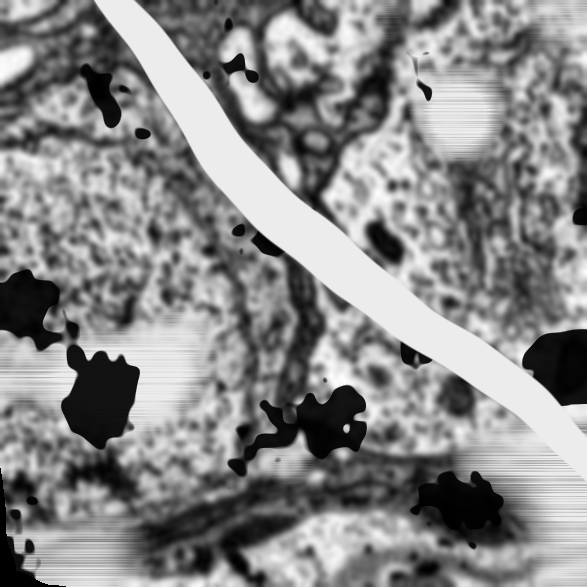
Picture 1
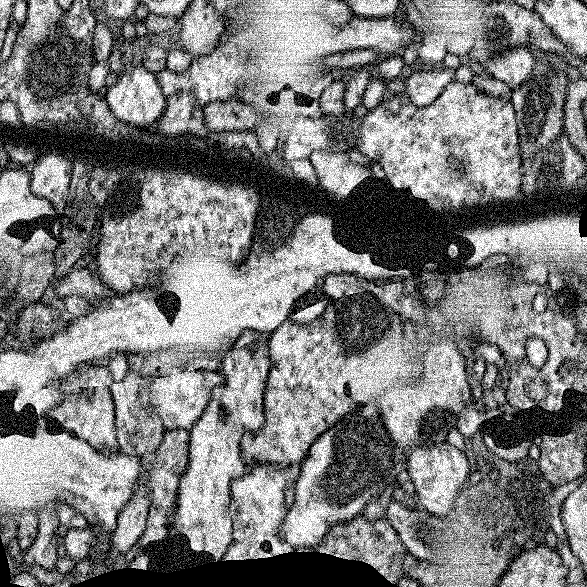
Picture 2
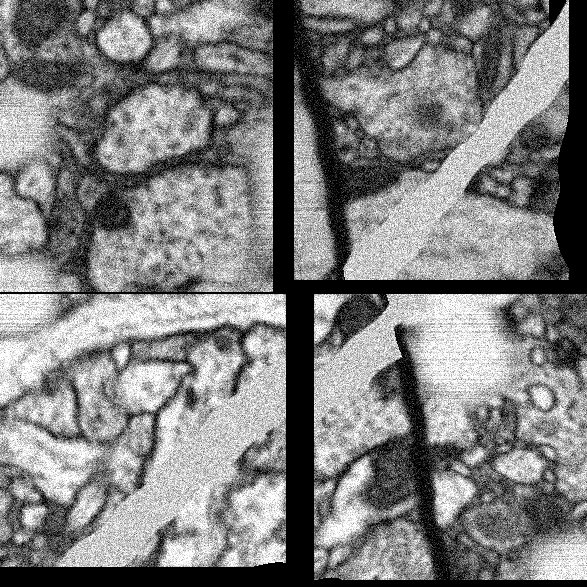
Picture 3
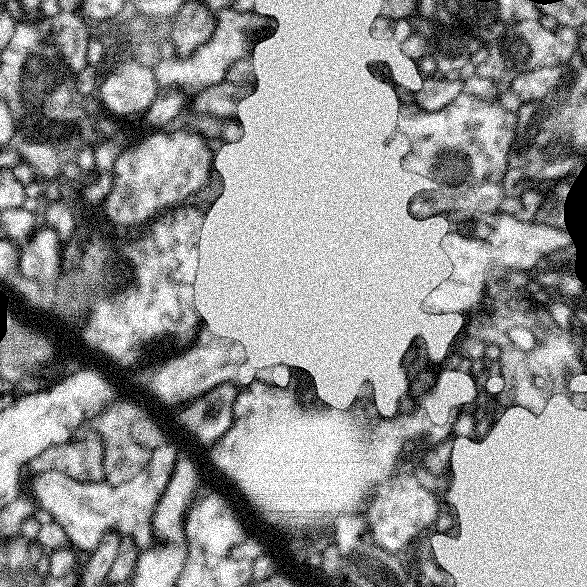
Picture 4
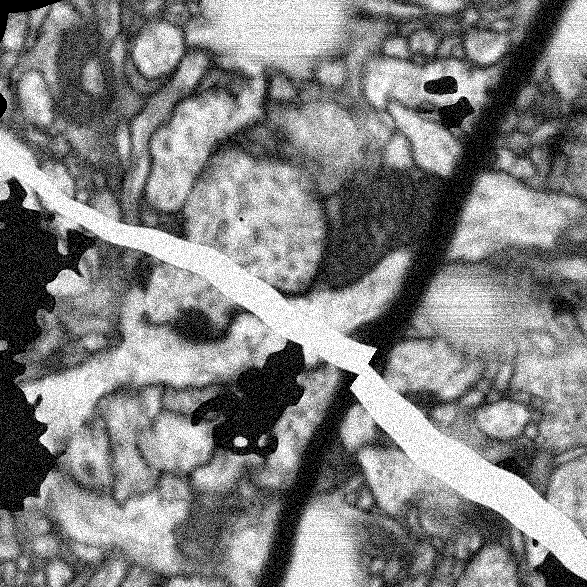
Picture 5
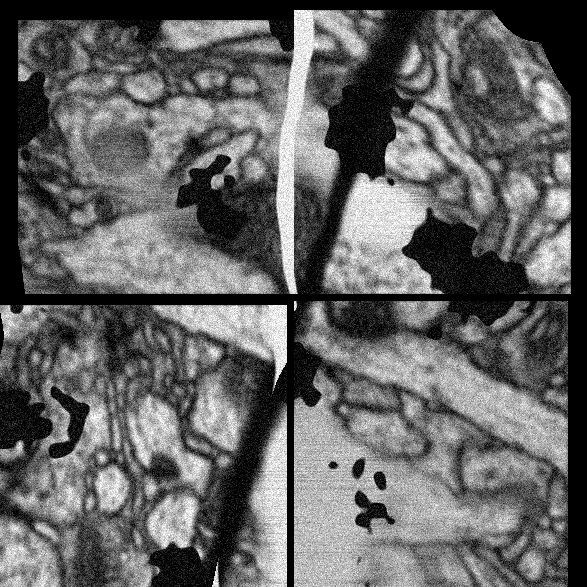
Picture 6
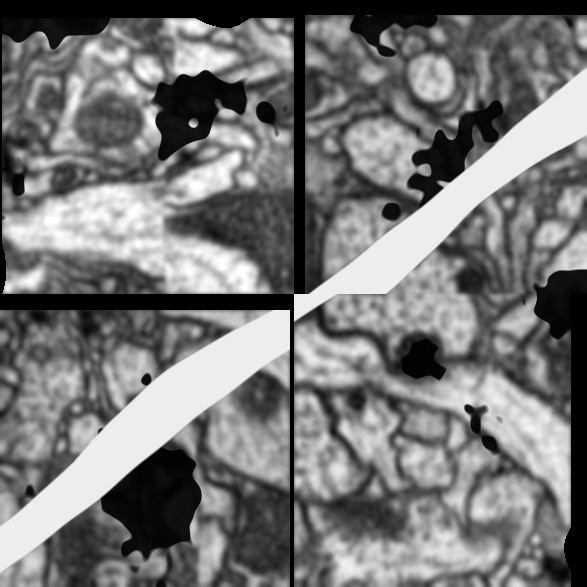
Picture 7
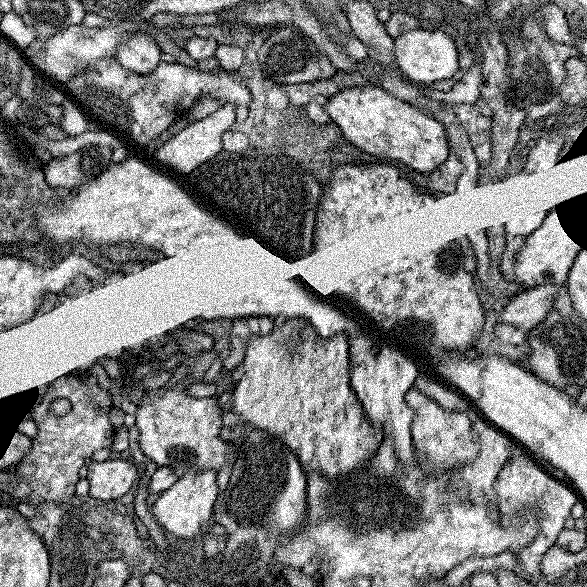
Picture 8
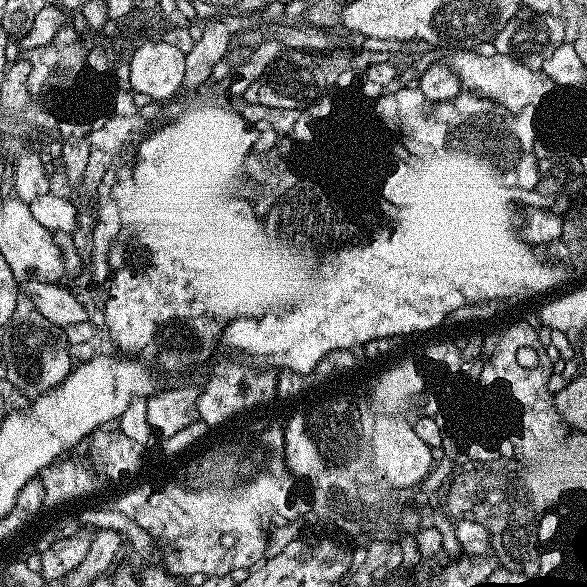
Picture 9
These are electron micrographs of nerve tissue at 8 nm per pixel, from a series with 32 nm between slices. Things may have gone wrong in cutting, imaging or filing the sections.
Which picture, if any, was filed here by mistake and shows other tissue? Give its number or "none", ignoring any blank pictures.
1

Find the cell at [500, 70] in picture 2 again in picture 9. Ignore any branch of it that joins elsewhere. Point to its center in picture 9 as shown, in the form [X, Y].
[570, 72]

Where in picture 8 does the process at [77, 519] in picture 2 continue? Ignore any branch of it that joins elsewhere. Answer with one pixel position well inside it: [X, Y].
[570, 540]

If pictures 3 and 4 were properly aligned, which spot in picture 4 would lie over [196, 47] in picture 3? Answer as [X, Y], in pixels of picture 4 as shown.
[201, 91]

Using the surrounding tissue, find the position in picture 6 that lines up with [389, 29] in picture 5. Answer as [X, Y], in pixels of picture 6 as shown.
[250, 69]

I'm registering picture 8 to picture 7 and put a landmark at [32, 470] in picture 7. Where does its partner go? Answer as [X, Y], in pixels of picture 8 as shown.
[54, 510]

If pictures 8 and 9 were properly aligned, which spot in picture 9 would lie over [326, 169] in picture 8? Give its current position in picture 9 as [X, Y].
[260, 203]

